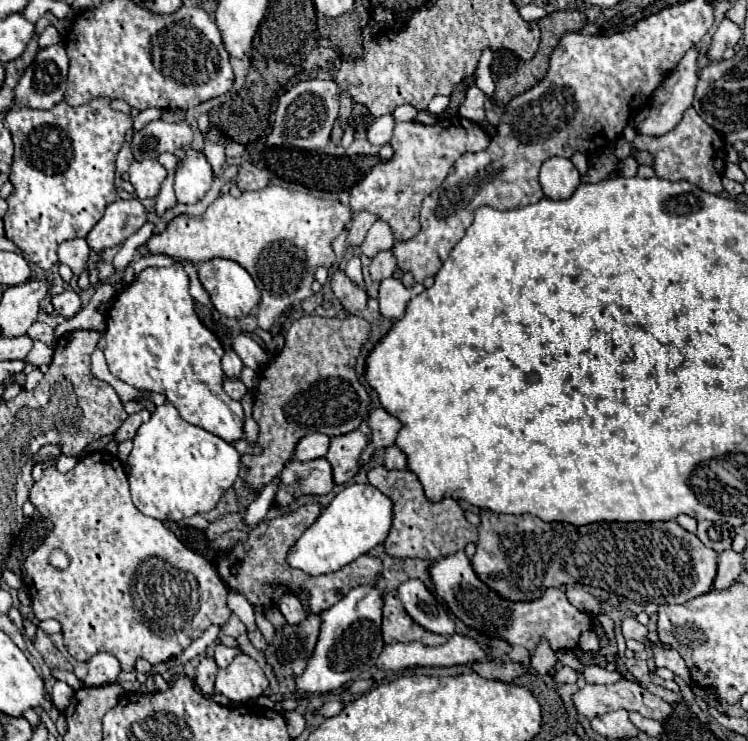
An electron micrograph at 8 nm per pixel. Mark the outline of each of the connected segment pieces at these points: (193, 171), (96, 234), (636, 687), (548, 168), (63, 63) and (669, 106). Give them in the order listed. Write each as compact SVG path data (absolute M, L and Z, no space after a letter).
M188 150L186 158L176 170L174 192L180 204L196 204L212 186L212 168L204 154Z
M138 198L112 202L98 224L90 230L86 242L92 250L102 252L106 248L120 246L130 234L134 234L148 220L148 212Z
M622 678L612 686L586 684L576 694L572 694L572 702L578 714L586 718L594 718L624 708L624 710L636 710L644 718L662 722L672 712L672 706L668 702L644 690L638 682L630 682L626 678Z
M548 158L540 168L540 184L548 198L570 198L580 186L580 172L568 158Z
M64 42L40 50L16 86L16 106L48 110L64 100L68 86L68 54Z
M692 48L678 62L676 70L660 84L650 100L650 114L644 118L636 130L648 136L666 134L680 122L684 110L692 104L692 96L698 82L698 50Z

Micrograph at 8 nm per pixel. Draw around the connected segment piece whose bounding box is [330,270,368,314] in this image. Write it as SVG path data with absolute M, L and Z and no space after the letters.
M336 270L332 276L332 292L338 298L338 302L342 304L342 308L350 314L356 314L360 310L366 308L368 302L368 294L364 290L360 290L342 270Z

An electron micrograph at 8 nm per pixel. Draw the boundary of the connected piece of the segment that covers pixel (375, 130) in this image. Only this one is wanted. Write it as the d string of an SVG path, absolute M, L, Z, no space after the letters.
M388 114L388 116L380 116L374 120L374 124L368 128L368 140L376 146L384 146L390 142L392 138L392 130L394 130L394 116Z

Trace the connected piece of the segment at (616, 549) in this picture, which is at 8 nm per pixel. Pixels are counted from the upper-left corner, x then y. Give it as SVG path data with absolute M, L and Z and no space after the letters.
M480 510L478 536L478 550L472 558L476 574L514 602L536 600L550 586L588 584L640 604L684 604L712 590L718 568L718 554L708 550L696 534L678 526L676 520L574 526L544 522L532 514L512 516Z

